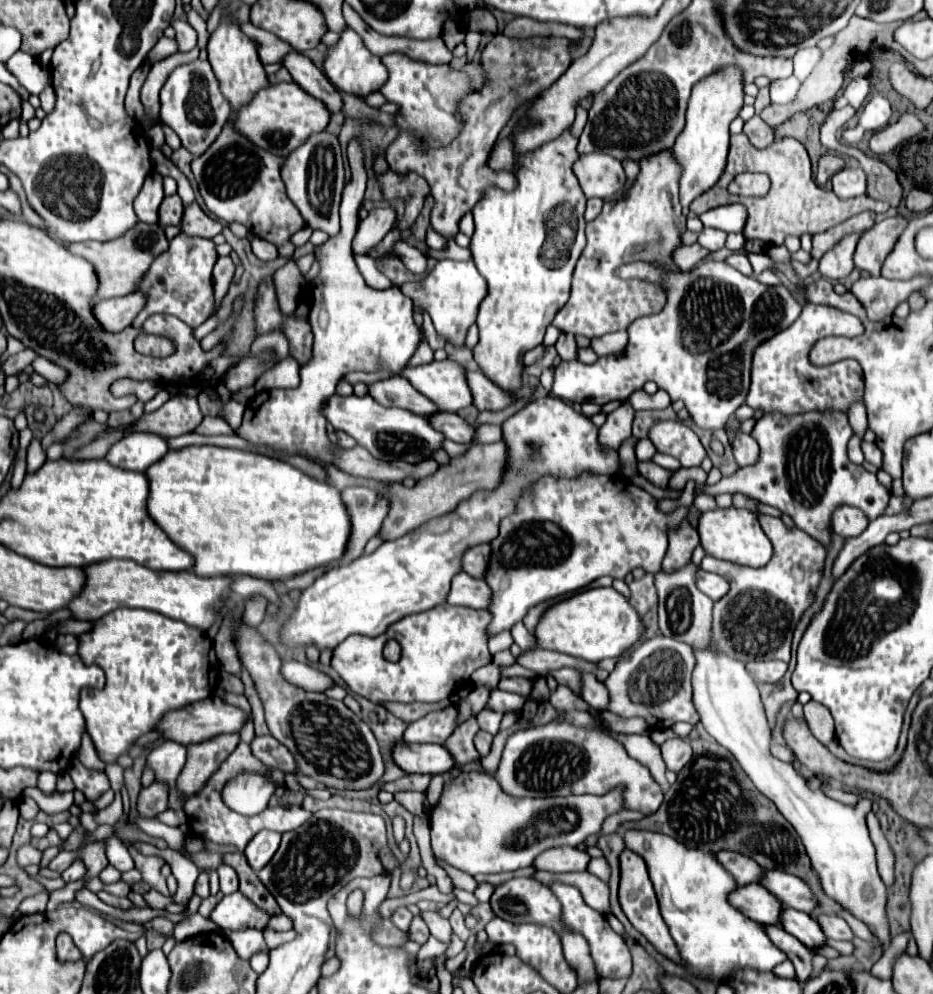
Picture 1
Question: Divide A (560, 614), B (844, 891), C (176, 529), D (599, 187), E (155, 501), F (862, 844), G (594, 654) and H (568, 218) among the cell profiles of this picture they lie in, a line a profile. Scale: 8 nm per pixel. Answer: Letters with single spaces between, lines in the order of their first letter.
A G
B F
C E
D
H

